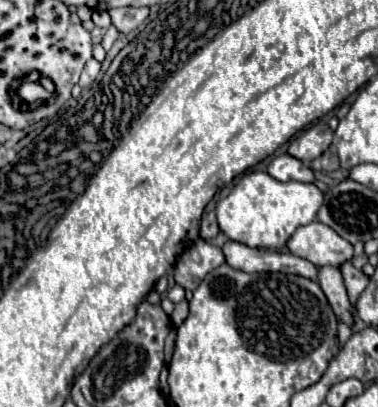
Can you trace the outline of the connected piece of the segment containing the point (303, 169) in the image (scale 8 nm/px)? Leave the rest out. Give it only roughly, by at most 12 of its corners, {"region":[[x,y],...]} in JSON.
{"region":[[288,153],[268,173],[278,181],[314,181],[312,169]]}

